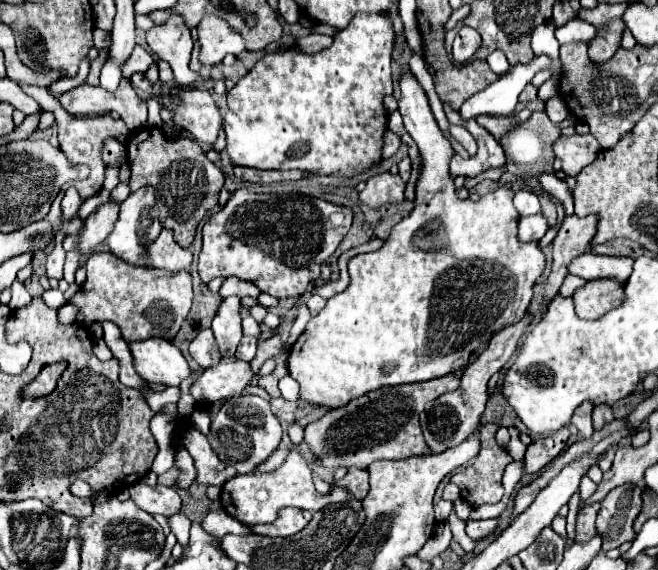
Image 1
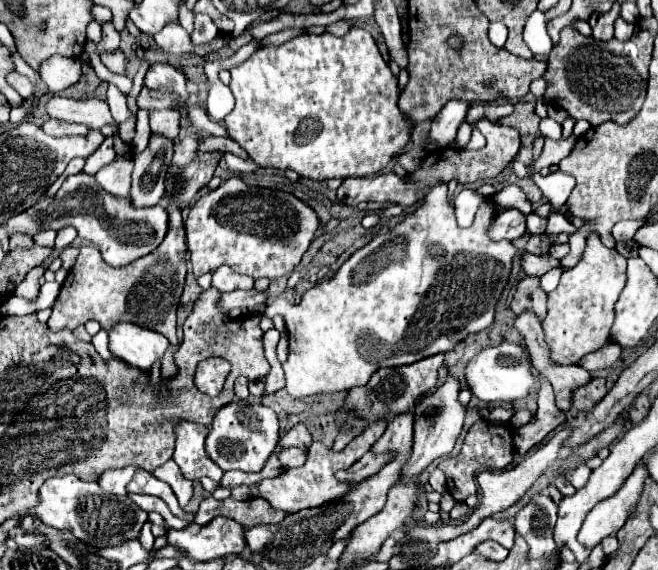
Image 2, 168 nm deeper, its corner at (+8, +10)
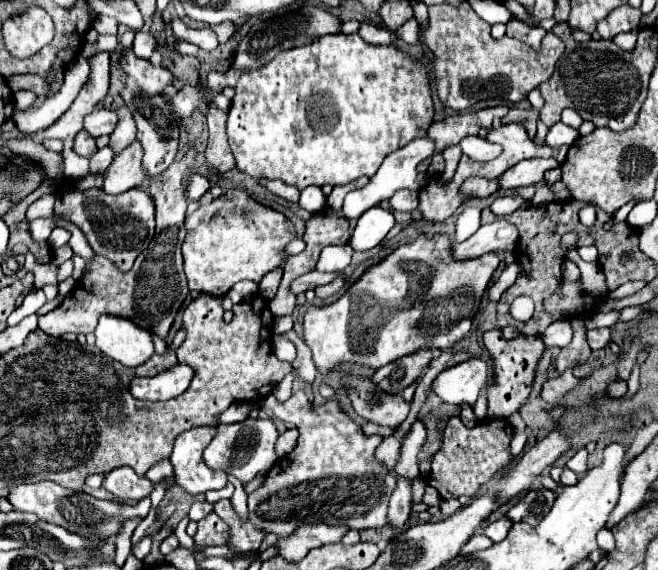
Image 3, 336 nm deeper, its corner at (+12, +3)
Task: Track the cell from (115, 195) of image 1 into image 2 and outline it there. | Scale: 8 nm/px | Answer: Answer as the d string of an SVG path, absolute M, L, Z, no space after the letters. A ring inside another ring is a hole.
M48 98L46 102L46 112L52 118L64 120L64 122L76 122L76 124L86 124L88 128L102 128L110 124L115 128L114 149L117 154L124 155L132 152L130 145L124 143L119 136L119 125L114 122L110 108L104 100L90 98L90 100L70 100L70 98Z

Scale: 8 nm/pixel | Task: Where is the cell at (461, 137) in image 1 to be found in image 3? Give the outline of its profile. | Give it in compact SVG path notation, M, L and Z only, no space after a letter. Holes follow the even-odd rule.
M464 137L458 145L470 159L494 159L500 155L500 145L494 145L482 137Z

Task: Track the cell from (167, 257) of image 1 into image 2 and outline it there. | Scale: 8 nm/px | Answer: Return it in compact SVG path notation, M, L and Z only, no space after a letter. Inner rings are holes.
M80 172L68 176L54 196L46 196L40 202L36 202L30 210L8 218L4 226L8 228L8 234L28 232L30 236L46 228L60 230L64 226L74 226L80 238L98 246L102 258L110 266L126 266L132 260L158 248L168 228L168 212L160 204L152 208L134 208L128 198L108 196L108 192L104 192L96 184L94 176Z

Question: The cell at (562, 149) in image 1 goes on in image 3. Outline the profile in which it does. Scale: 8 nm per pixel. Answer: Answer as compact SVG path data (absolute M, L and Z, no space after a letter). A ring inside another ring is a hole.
M556 157L550 159L524 159L510 167L502 177L500 177L500 187L502 189L516 189L516 187L526 187L526 185L536 185L542 181L544 171L556 169L560 163Z

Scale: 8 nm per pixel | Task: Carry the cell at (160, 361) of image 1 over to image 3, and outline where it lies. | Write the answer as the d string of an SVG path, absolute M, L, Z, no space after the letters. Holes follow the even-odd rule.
M108 315L98 321L96 347L126 367L138 367L154 355L154 337L132 321Z

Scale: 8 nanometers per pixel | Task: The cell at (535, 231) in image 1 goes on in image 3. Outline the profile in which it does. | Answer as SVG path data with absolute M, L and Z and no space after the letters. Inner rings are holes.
M498 217L494 223L482 225L472 237L454 245L454 257L480 257L490 251L516 251L518 231L512 223Z

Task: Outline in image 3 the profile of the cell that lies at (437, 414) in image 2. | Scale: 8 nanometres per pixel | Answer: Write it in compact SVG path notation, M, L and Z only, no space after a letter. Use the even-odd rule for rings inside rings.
M396 475L396 489L390 497L390 525L402 527L412 513L412 481L408 477Z

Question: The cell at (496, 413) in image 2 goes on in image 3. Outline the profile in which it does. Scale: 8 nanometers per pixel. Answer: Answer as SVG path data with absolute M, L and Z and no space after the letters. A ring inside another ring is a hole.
M500 329L486 331L482 337L484 337L486 349L490 351L490 355L494 359L494 373L496 373L496 381L488 389L488 415L486 417L508 419L512 413L516 413L526 403L526 399L530 395L534 369L536 369L540 355L544 353L544 343L542 343L542 339L528 337L528 335L520 335L516 339L506 339Z

